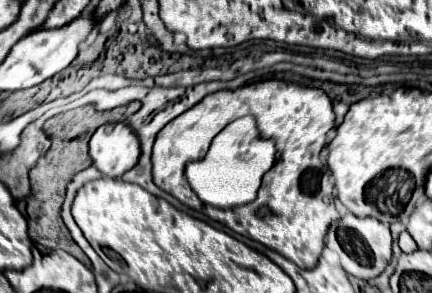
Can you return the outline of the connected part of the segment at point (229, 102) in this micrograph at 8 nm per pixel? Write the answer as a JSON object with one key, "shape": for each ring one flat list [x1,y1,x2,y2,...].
{"shape":[[263,80,241,86,237,90,215,92,199,102,189,112,183,112,175,122,169,122,153,144,153,178,155,184,175,196,189,208,197,210,197,194,183,178,183,166,189,160,203,158,211,140,233,120,251,114,259,132,275,140,275,166,263,176,257,198,235,208,215,208,203,204,201,212,229,230,261,242,279,252,297,266,315,268,325,246,325,234,333,220,339,218,333,204,333,184,327,176,319,152,325,146,327,132,335,126,335,114,329,96,319,88,291,84,283,80]]}

